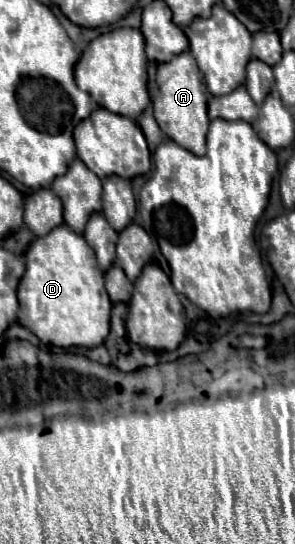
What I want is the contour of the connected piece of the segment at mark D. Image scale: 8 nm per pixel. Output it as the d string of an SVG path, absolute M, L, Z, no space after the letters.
M63 224L33 242L25 254L27 272L17 290L21 300L19 322L43 344L61 348L95 348L103 344L109 334L111 300L103 284L103 272L97 268L95 254L85 238Z

